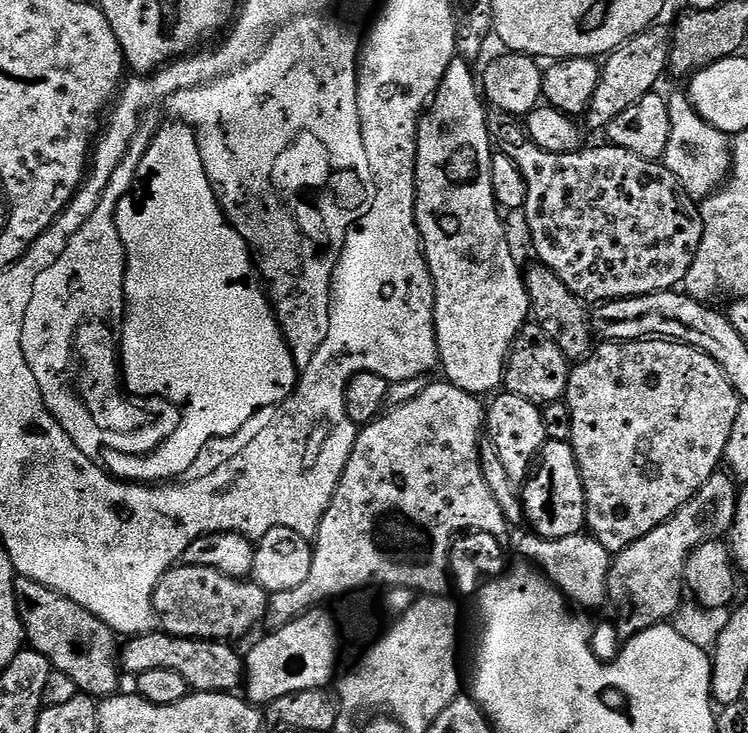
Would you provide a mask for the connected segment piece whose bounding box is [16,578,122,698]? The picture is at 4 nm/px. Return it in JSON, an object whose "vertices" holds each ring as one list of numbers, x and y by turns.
{"vertices":[[17,579,16,601,31,651,45,656,55,671,68,675,83,695,93,698,117,695,122,665,118,659,118,644,116,648,118,636,112,627,90,614,90,610,78,606,78,602,33,580]]}

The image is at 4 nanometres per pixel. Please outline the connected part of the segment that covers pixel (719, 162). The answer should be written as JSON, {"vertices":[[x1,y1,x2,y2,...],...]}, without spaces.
{"vertices":[[687,91,667,93,666,99,670,110,670,141,662,163,682,182,683,189,692,200,702,202,723,187,724,181,728,179,732,169,731,139,727,133,718,131,698,115]]}

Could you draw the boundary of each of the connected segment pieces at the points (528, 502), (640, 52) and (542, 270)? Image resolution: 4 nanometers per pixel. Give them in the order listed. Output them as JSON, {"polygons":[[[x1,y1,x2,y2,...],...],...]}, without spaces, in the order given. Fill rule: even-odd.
{"polygons":[[[548,440,540,449,538,463,522,488,526,524,543,540,557,540,579,536,585,531,588,515,584,486,576,455,569,442]],[[660,22,653,24,608,53,600,69,598,90,588,103,586,119,590,127,607,129,608,124,614,122,618,114,622,114,622,110,630,110,634,102,646,98,646,94,657,91,656,83,663,78,664,72,666,76,669,71,668,56,672,53,671,31,662,25]],[[532,262,532,265,526,268,524,285,528,291,528,299,532,302,530,316,534,323,542,326,542,330,546,330,550,338,554,338,558,350,562,350,562,354,569,362,585,360,593,350,594,333,592,316,584,301,570,294,570,290,566,290,566,282,562,282,562,278,554,274,554,270,539,262]]]}

